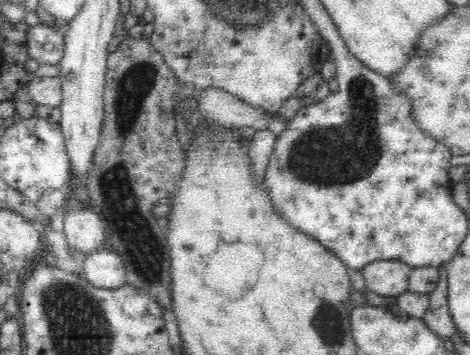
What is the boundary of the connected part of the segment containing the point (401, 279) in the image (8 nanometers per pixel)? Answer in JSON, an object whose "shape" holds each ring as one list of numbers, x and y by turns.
{"shape":[[376,260,361,270,365,289,377,293,383,300,399,296,408,290,411,267,398,260]]}

